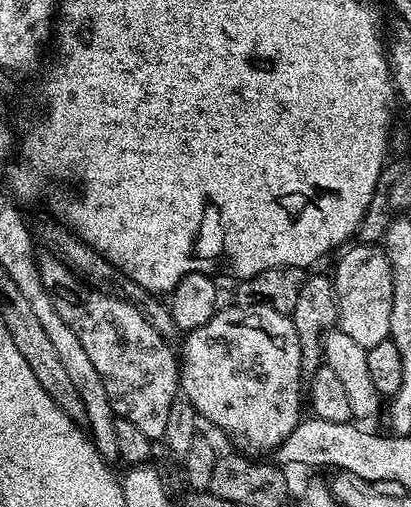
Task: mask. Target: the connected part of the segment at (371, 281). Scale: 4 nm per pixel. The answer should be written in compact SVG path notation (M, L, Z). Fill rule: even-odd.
M355 243L347 251L348 253L336 263L335 273L333 272L335 295L339 298L337 328L349 335L349 339L361 343L363 349L369 350L377 347L377 343L390 338L393 271L390 269L385 249L379 245Z

